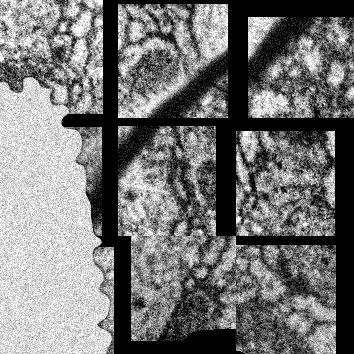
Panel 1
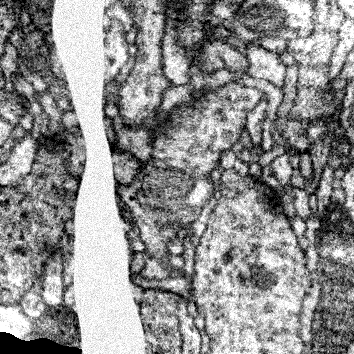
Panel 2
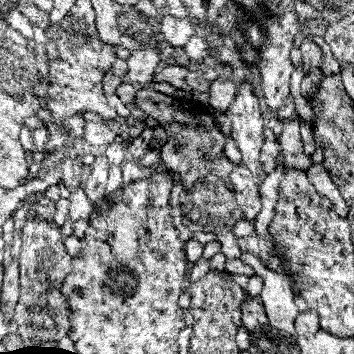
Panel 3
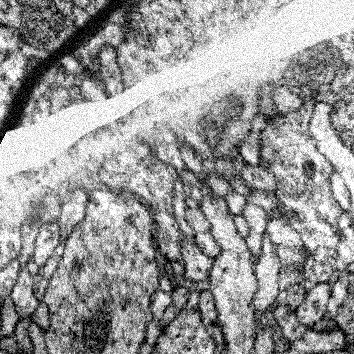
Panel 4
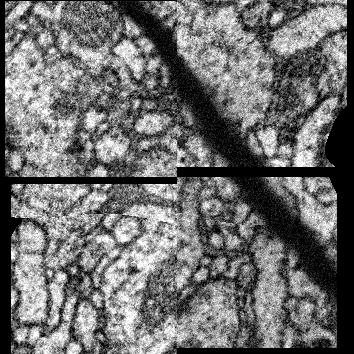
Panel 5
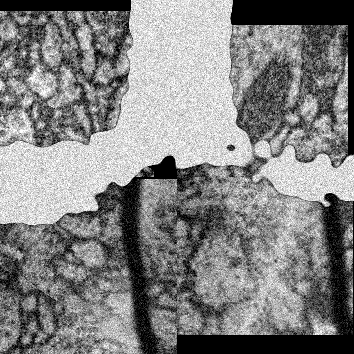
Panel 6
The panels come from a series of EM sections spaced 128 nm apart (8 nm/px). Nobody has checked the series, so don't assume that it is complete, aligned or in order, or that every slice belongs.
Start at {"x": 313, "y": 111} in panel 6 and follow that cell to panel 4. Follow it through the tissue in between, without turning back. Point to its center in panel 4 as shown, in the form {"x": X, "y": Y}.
{"x": 288, "y": 101}

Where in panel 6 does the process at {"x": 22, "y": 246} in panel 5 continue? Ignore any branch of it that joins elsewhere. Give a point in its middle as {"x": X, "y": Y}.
{"x": 222, "y": 279}

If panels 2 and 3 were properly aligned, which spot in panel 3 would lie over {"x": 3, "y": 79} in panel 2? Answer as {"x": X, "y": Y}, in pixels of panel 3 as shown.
{"x": 335, "y": 97}

